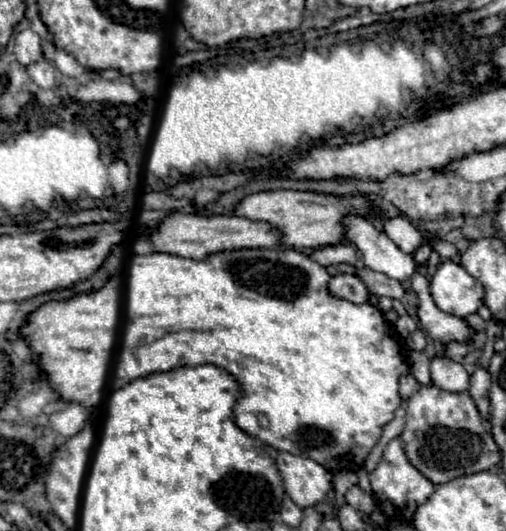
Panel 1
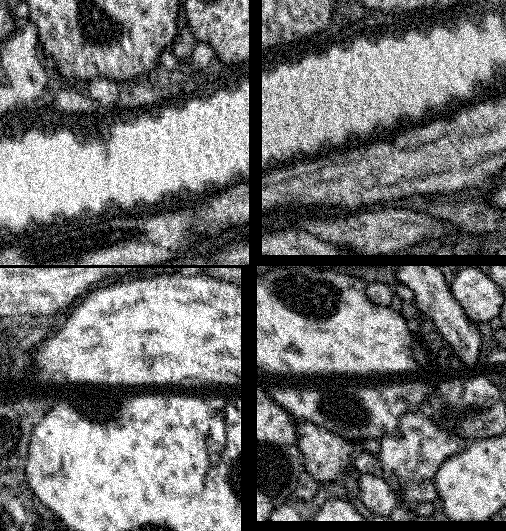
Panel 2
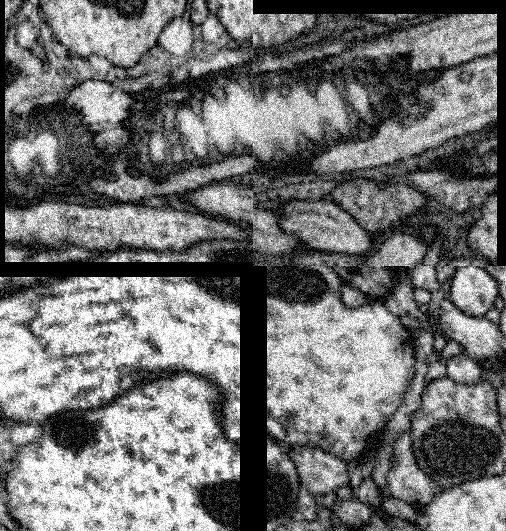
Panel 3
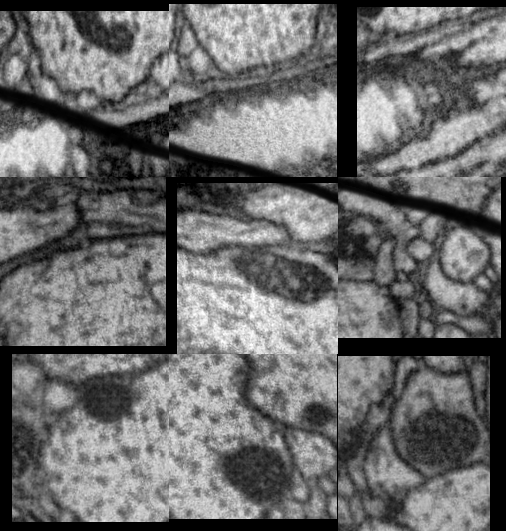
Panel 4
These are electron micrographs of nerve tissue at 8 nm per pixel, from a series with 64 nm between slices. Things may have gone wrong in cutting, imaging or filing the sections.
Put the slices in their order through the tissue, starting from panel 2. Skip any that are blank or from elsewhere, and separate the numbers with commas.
2, 1, 4, 3

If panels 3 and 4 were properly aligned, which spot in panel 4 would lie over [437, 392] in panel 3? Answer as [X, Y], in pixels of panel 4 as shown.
[412, 380]

